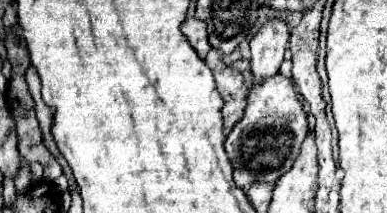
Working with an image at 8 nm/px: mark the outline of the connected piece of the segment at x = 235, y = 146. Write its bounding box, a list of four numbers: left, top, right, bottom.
[226,73,308,191]

